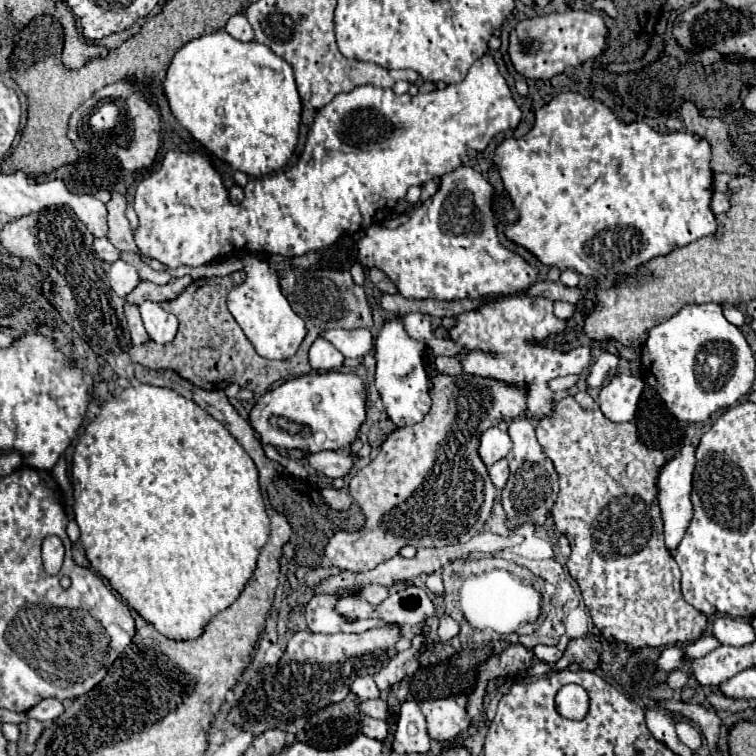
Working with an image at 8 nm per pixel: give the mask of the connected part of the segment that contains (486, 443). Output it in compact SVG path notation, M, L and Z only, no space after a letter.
M490 427L486 433L482 433L480 437L480 457L482 461L490 467L496 461L504 459L508 455L508 451L512 449L512 441L510 435L498 427Z

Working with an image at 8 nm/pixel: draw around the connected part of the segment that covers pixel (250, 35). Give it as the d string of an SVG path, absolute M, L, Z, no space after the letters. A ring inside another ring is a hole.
M244 15L230 17L226 23L226 31L240 41L252 41L254 39L254 31L252 31L252 27Z

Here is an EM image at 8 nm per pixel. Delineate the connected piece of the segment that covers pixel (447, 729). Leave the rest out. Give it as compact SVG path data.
M454 699L424 701L420 703L420 707L428 721L428 735L436 741L454 739L458 733L466 731L470 725L466 709L458 707Z

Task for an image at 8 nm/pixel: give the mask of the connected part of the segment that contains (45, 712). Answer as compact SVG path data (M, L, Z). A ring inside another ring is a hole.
M42 699L38 705L34 705L32 709L28 709L28 717L34 717L38 721L54 721L56 717L60 717L64 713L64 707L58 699Z

